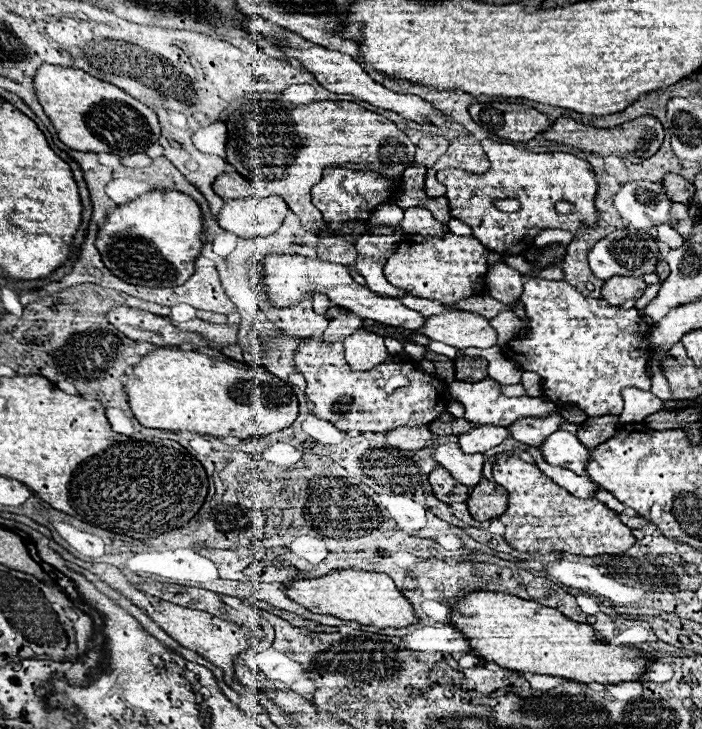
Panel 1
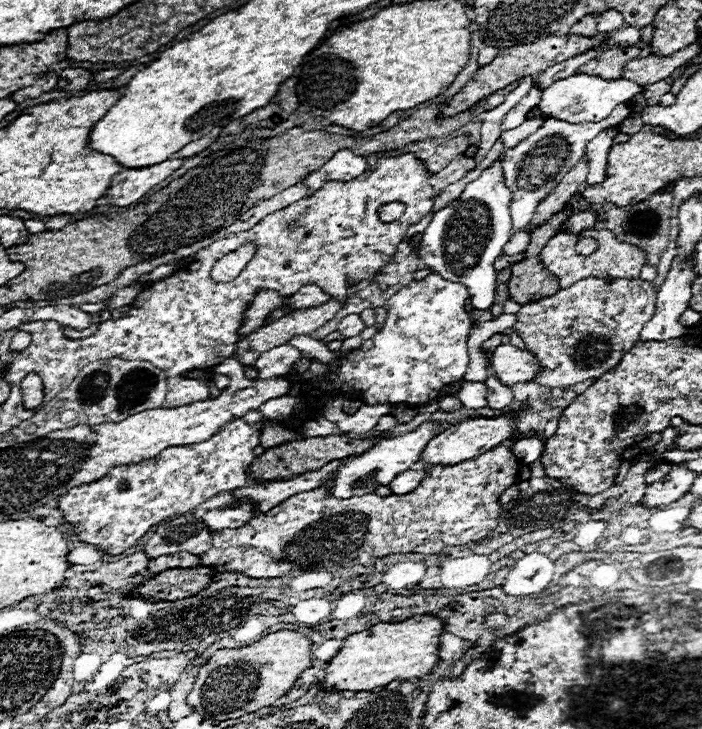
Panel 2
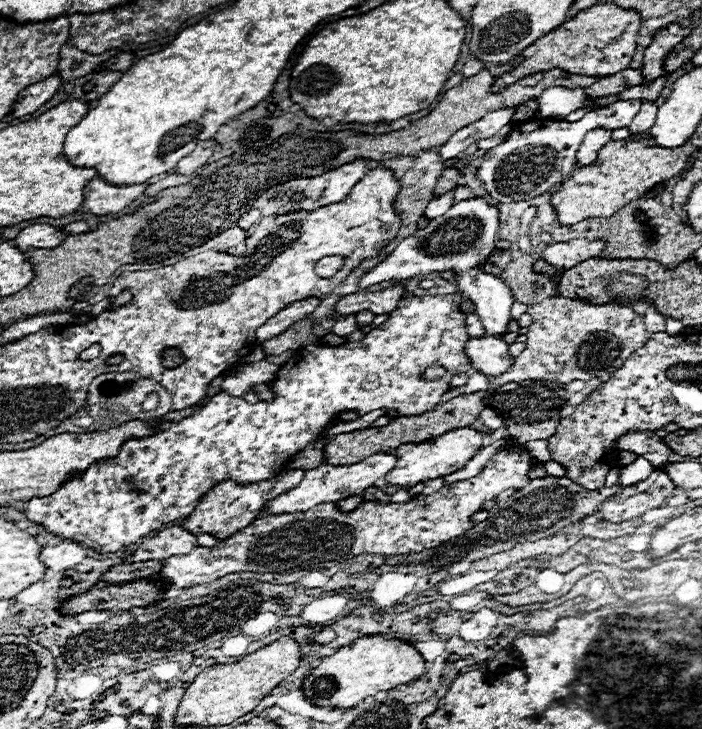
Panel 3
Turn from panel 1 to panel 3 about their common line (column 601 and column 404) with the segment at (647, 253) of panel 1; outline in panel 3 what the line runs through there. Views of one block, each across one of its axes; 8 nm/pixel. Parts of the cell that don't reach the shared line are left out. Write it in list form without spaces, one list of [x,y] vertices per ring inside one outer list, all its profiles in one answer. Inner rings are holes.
[[[470,198],[454,204],[446,214],[434,218],[426,228],[416,230],[416,234],[402,240],[384,262],[380,262],[374,270],[366,272],[360,280],[360,288],[382,284],[392,278],[404,280],[416,274],[454,270],[454,282],[458,282],[460,290],[474,302],[476,314],[482,320],[486,332],[502,336],[506,332],[508,322],[512,320],[512,292],[500,278],[482,270],[496,246],[496,234],[500,226],[498,216],[498,208],[492,206],[486,198]]]

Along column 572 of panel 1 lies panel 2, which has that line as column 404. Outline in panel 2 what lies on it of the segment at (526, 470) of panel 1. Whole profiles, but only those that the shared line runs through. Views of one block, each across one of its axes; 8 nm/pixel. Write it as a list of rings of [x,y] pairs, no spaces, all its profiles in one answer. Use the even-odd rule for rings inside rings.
[[[498,444],[496,448],[484,452],[484,456],[478,456],[476,460],[466,460],[466,462],[456,464],[456,466],[434,466],[432,472],[422,480],[422,484],[414,492],[410,492],[406,496],[392,494],[392,496],[384,498],[384,496],[376,496],[376,494],[364,494],[364,496],[352,496],[348,500],[340,500],[340,498],[328,496],[326,488],[320,486],[320,488],[316,488],[312,492],[302,492],[302,494],[296,494],[296,496],[284,500],[284,504],[272,508],[268,514],[256,514],[244,528],[226,528],[226,530],[214,532],[212,534],[212,548],[208,548],[208,552],[204,552],[204,556],[200,556],[200,566],[214,566],[216,574],[220,574],[220,572],[238,572],[238,574],[252,576],[252,578],[278,578],[278,576],[292,574],[296,570],[318,570],[318,568],[344,564],[344,562],[350,562],[350,560],[358,558],[364,552],[370,554],[370,556],[376,556],[376,558],[382,558],[382,556],[388,556],[388,554],[408,554],[408,552],[438,554],[438,552],[442,552],[448,546],[464,546],[464,544],[470,544],[470,542],[478,542],[478,540],[486,538],[498,526],[498,516],[502,512],[502,506],[498,504],[498,496],[516,482],[518,470],[520,470],[520,462],[512,454],[512,450],[508,446],[504,446],[504,444]]]

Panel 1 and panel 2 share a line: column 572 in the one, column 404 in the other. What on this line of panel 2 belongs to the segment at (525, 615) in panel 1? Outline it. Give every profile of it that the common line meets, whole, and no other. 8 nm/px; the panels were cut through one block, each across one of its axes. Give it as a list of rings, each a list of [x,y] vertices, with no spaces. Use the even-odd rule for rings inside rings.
[[[412,616],[404,622],[380,622],[364,632],[344,638],[344,646],[338,654],[326,662],[324,680],[320,686],[326,692],[370,692],[386,686],[394,680],[422,678],[438,664],[438,638],[444,630],[444,622],[436,616]]]

